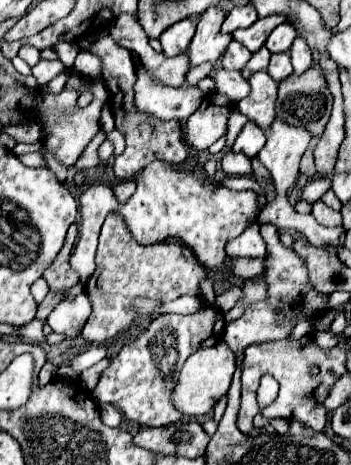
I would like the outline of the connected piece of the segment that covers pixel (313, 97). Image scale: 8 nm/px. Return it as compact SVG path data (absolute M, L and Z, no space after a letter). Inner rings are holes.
M310 66L304 74L300 76L288 76L278 84L278 100L276 100L276 118L284 120L290 126L302 126L306 128L312 136L320 138L324 132L324 126L330 118L332 112L332 94L326 86L326 80L320 72L320 68Z

